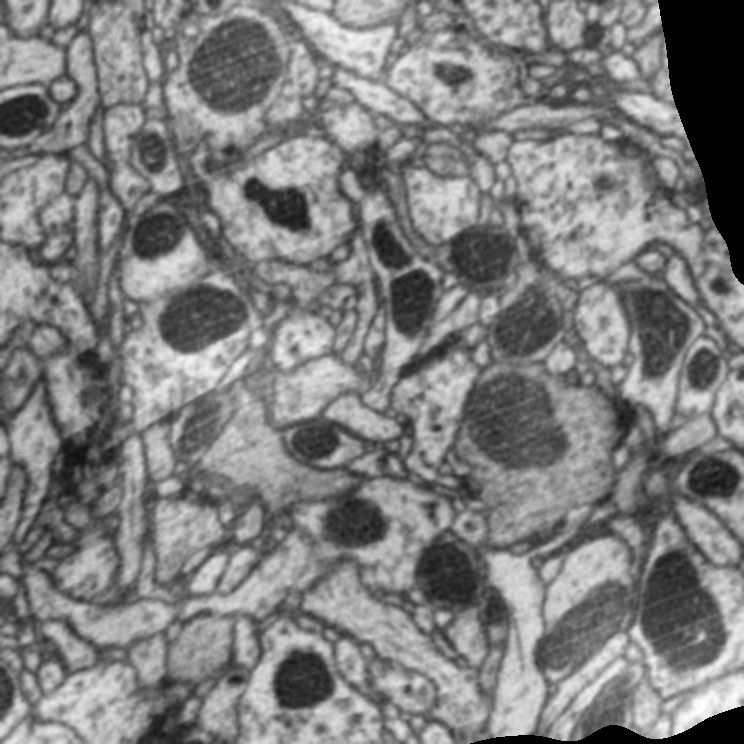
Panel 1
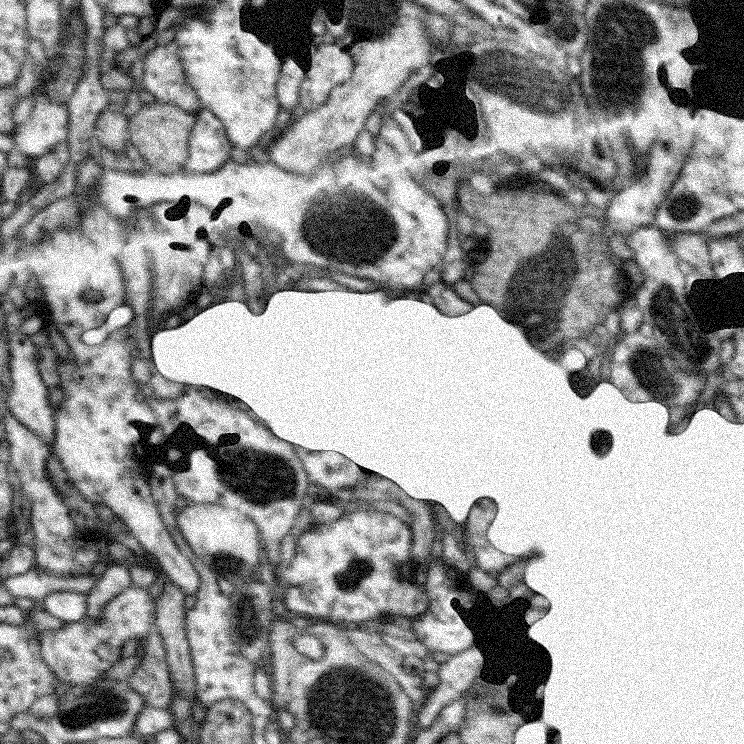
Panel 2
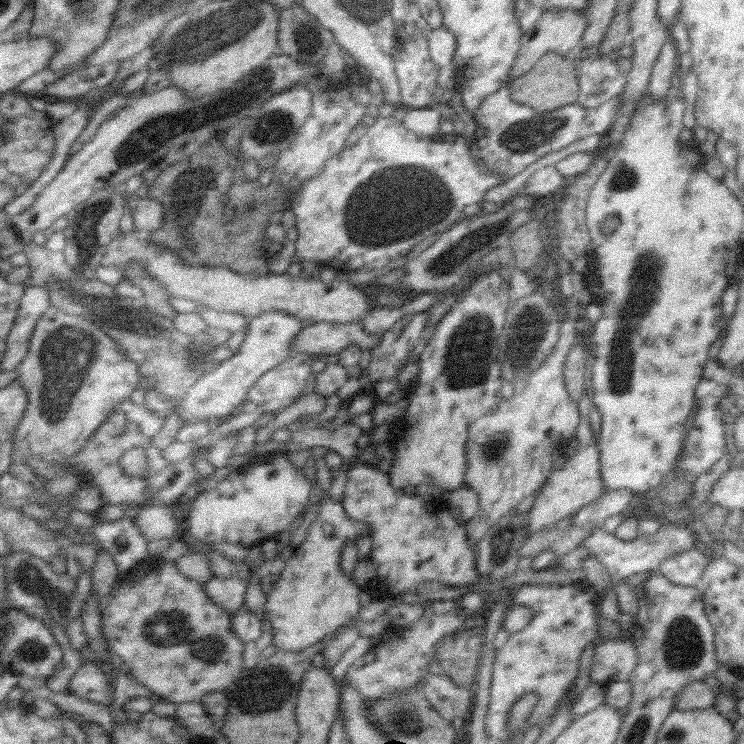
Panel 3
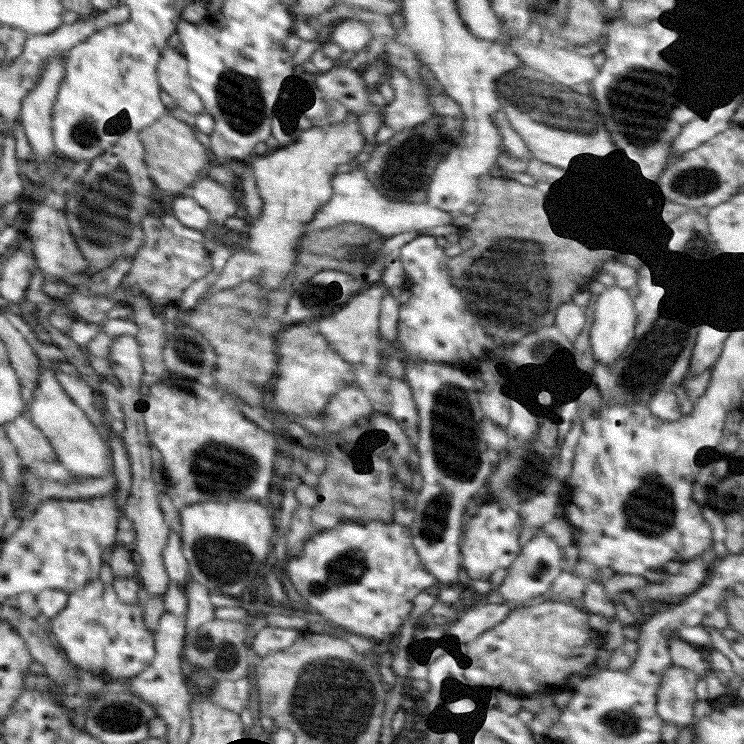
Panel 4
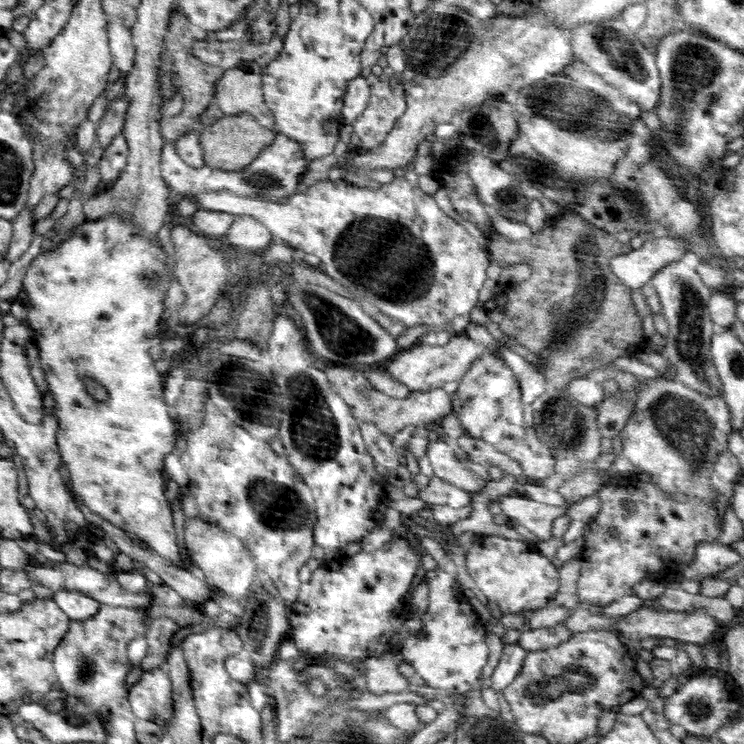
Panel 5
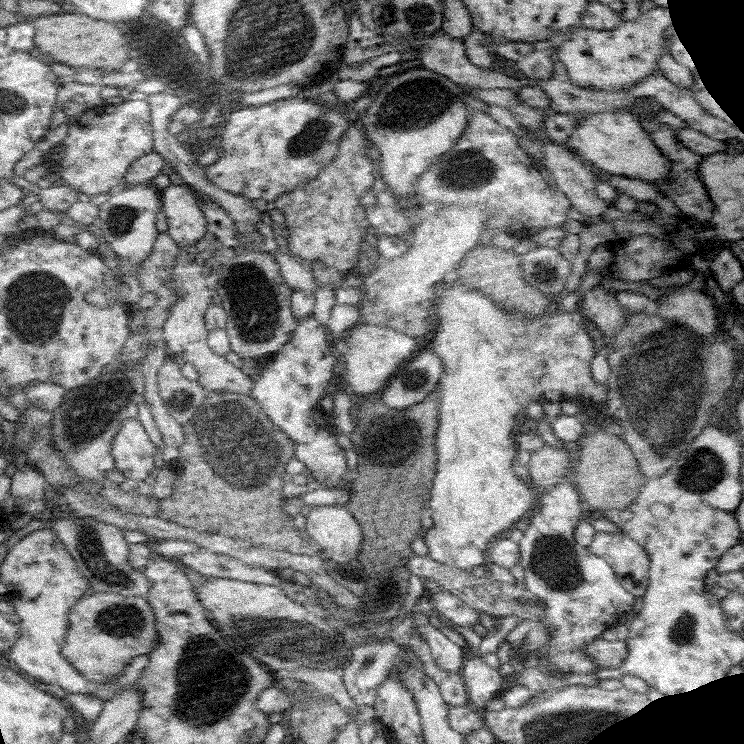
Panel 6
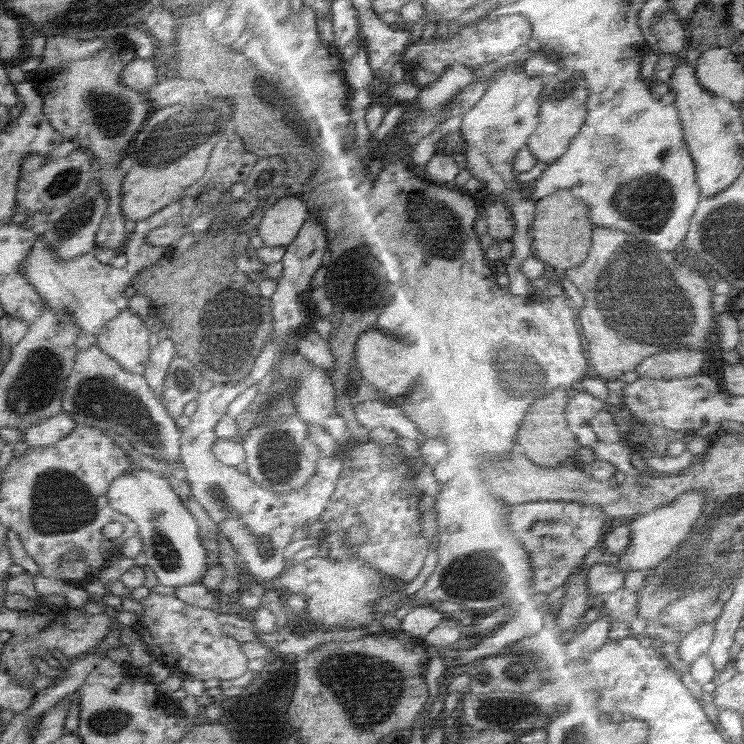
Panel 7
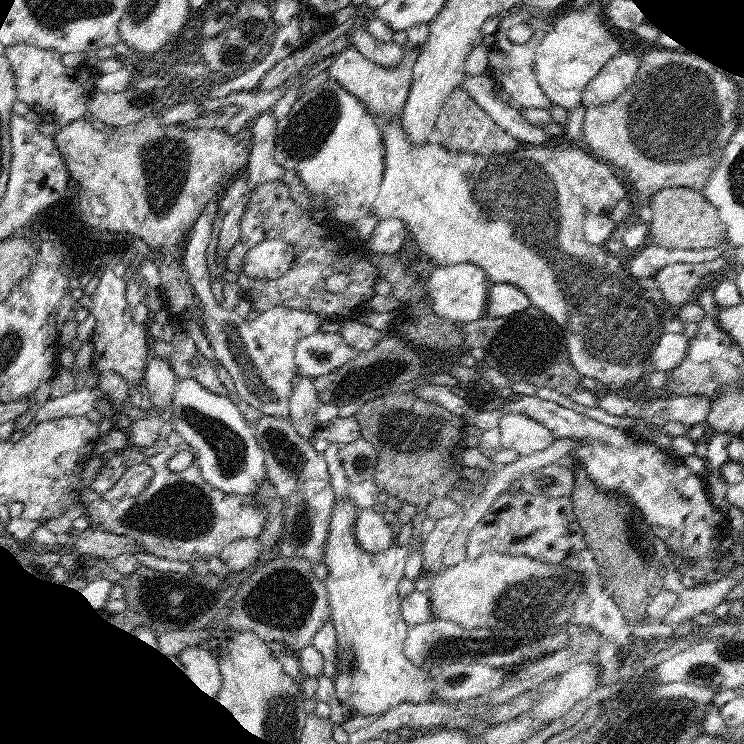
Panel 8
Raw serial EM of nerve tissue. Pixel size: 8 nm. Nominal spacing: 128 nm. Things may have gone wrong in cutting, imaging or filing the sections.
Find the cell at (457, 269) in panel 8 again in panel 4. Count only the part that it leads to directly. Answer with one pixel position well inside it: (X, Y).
(355, 332)

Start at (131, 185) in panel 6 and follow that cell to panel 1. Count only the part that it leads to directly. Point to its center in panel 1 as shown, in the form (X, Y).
(376, 95)

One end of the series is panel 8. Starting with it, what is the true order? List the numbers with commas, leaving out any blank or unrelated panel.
8, 7, 6, 4, 1, 2, 5, 3

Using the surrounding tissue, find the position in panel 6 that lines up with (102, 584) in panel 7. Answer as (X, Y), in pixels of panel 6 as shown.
(45, 214)

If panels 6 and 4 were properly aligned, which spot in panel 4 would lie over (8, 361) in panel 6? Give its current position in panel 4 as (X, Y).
(683, 462)

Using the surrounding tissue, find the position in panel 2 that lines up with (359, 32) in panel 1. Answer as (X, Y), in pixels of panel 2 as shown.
(484, 709)

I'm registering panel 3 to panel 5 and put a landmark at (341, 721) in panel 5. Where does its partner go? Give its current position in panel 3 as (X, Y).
(409, 673)

